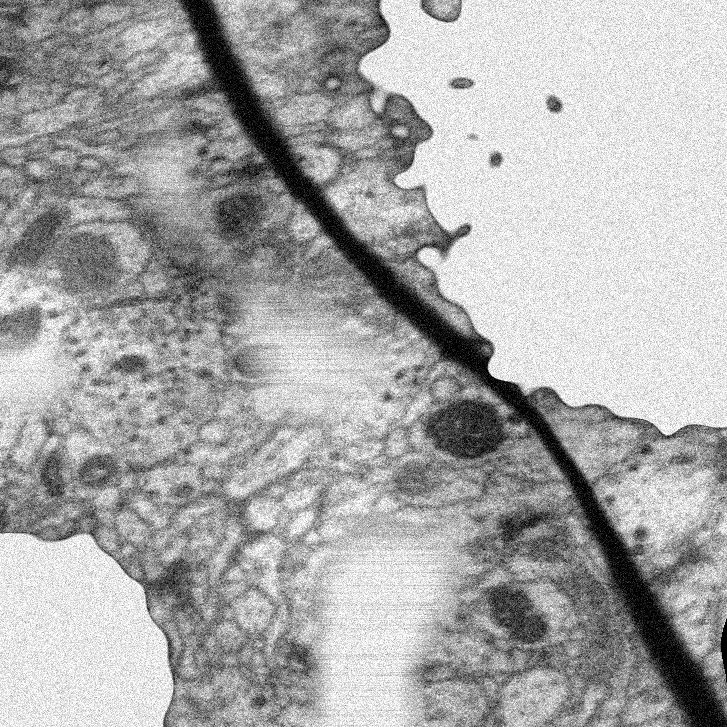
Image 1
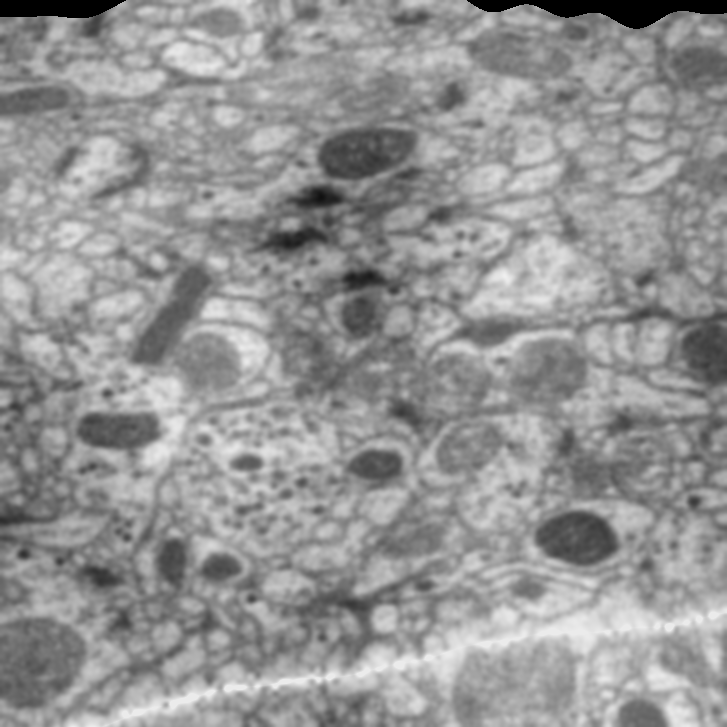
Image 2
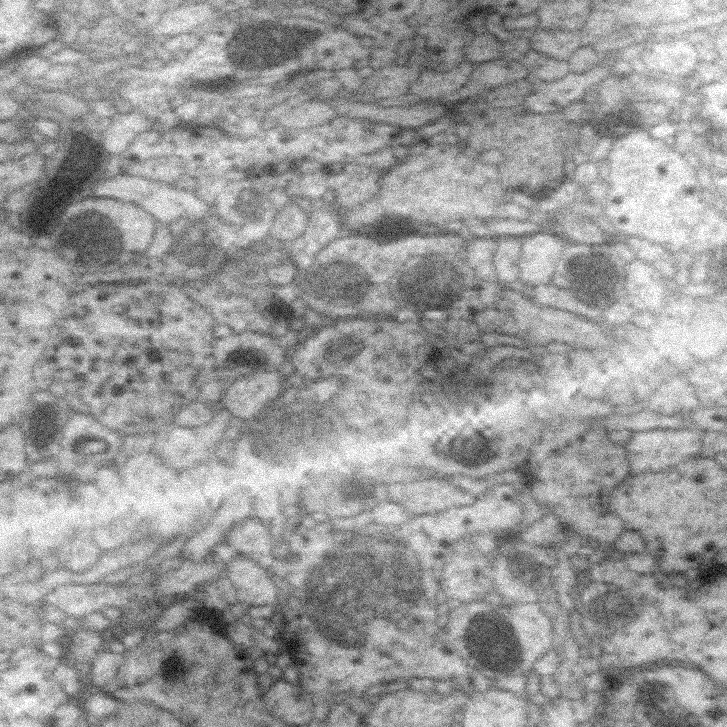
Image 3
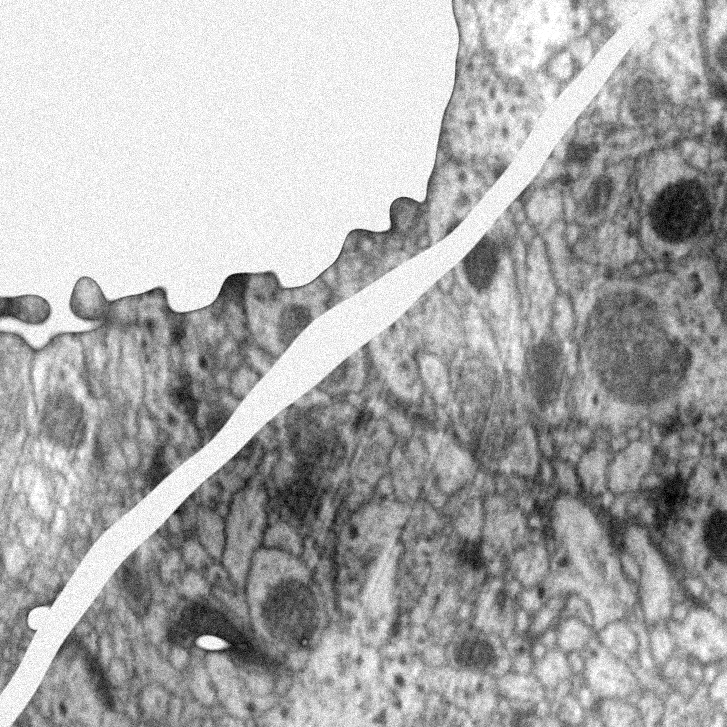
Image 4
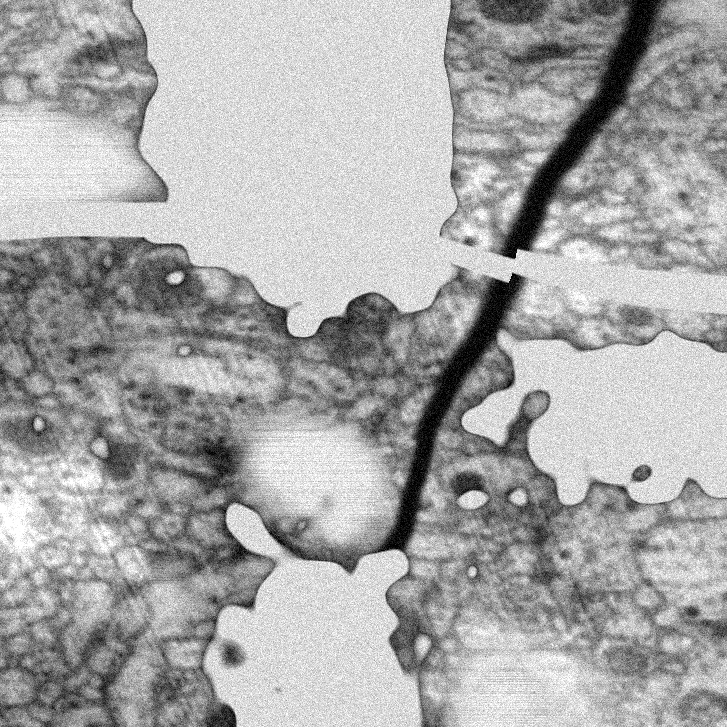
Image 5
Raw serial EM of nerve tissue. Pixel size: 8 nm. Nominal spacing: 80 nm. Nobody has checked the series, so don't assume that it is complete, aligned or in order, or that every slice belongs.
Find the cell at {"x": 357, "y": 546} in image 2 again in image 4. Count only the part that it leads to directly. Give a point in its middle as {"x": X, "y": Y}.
{"x": 505, "y": 527}

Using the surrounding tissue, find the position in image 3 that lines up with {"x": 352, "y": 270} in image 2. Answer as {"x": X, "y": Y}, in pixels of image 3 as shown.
{"x": 246, "y": 160}

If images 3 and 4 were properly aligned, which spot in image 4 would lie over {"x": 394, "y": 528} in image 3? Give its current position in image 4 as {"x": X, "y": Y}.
{"x": 571, "y": 316}

